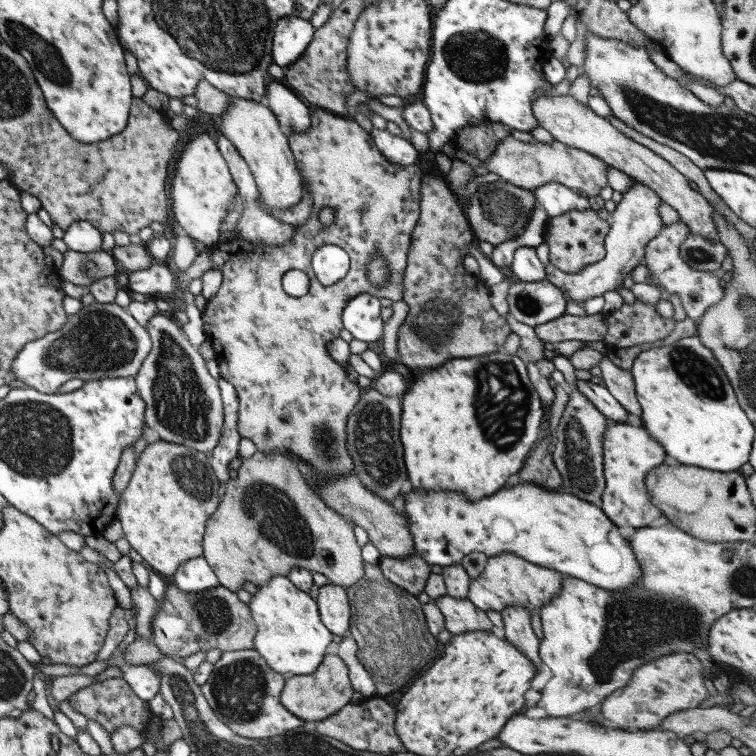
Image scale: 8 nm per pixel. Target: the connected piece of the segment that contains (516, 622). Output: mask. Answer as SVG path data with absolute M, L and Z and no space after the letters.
M507 608L507 610L501 610L501 620L503 620L503 632L505 632L507 644L515 646L515 650L525 654L525 658L535 668L535 678L537 674L547 676L543 668L543 660L539 658L539 640L531 630L529 612L523 608Z

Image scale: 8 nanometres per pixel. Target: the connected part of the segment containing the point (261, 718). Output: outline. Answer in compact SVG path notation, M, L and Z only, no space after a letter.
M229 650L213 664L209 680L201 686L203 696L215 716L225 722L237 736L263 740L285 734L303 724L279 704L279 696L285 684L285 676L275 674L257 650Z

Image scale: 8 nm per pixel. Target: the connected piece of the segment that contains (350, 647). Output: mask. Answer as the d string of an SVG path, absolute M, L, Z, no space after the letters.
M343 636L343 640L333 648L333 654L339 656L347 668L349 668L349 680L355 692L359 692L363 698L375 696L375 682L373 676L365 670L365 666L357 658L357 642L353 642L353 636Z

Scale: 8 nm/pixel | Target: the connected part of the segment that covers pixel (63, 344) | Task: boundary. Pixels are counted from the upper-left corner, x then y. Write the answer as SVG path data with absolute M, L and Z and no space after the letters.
M93 302L69 316L65 326L45 338L33 340L17 352L13 372L17 380L25 382L41 394L53 394L65 380L79 378L83 382L97 382L103 378L135 378L143 360L153 348L149 332L131 314L113 304L101 306Z

